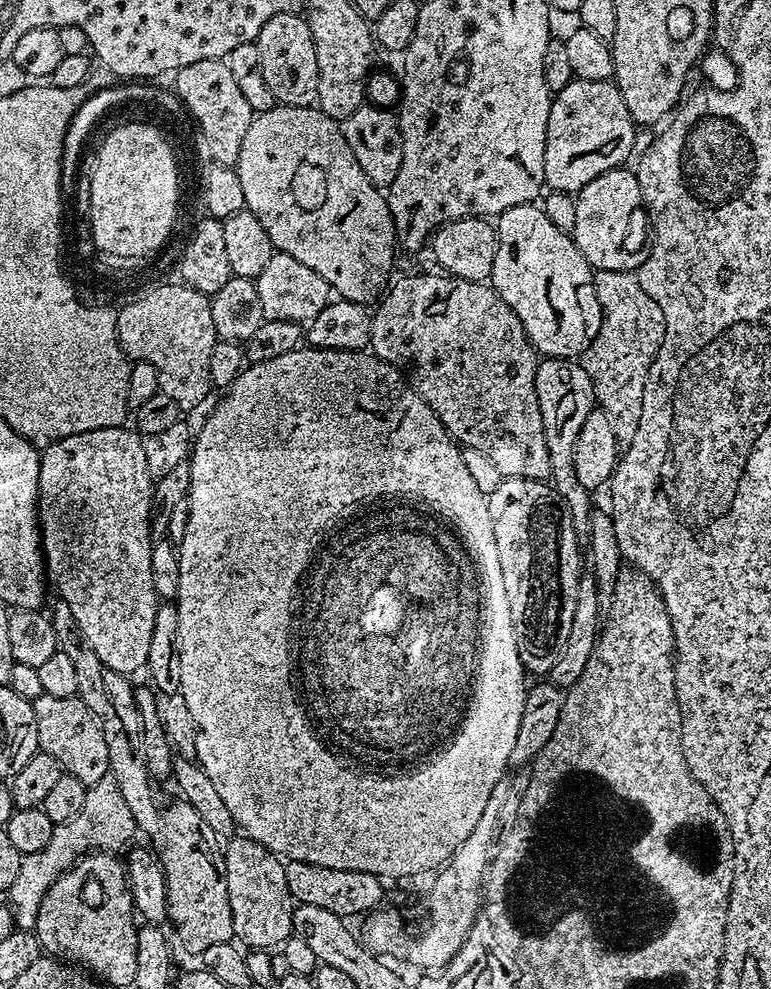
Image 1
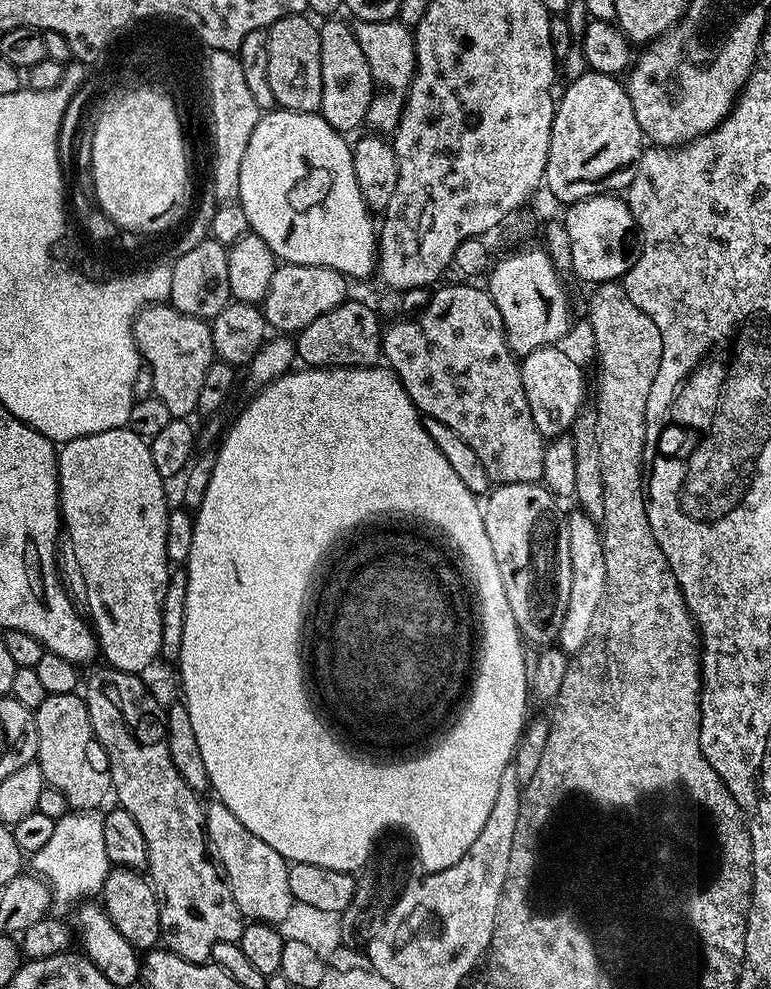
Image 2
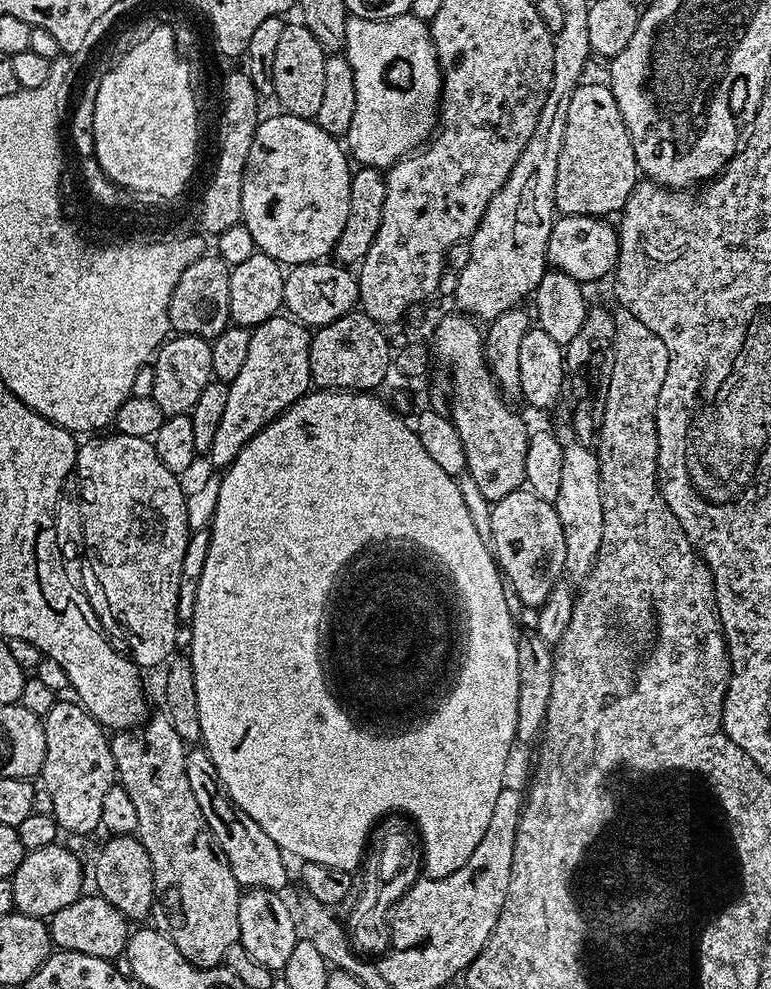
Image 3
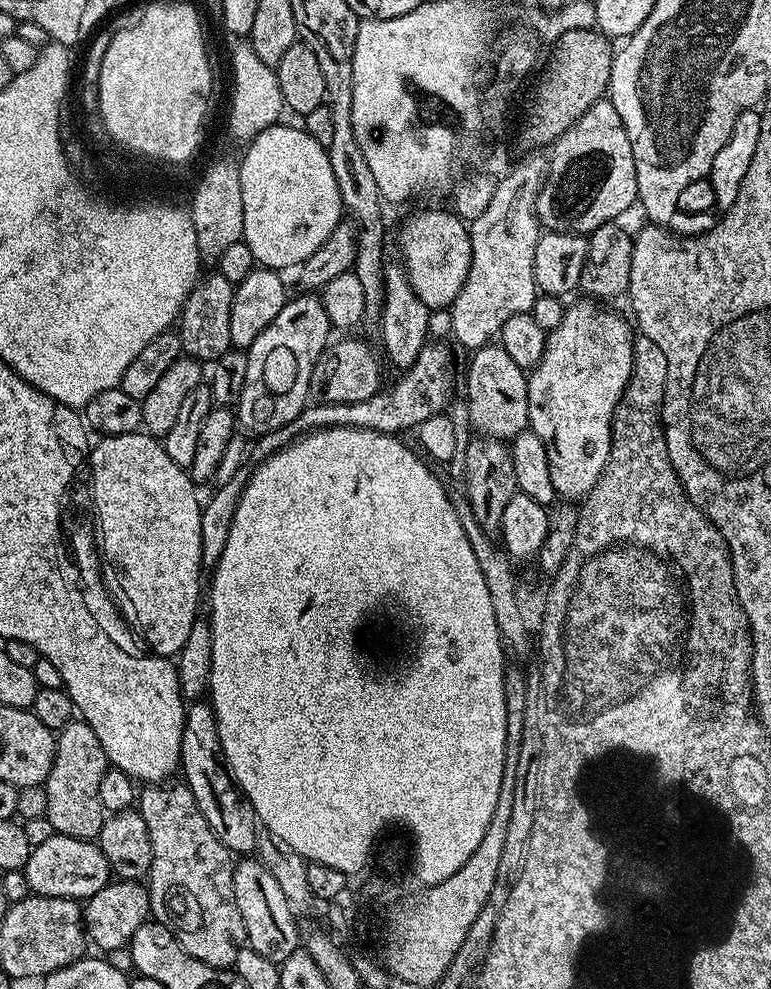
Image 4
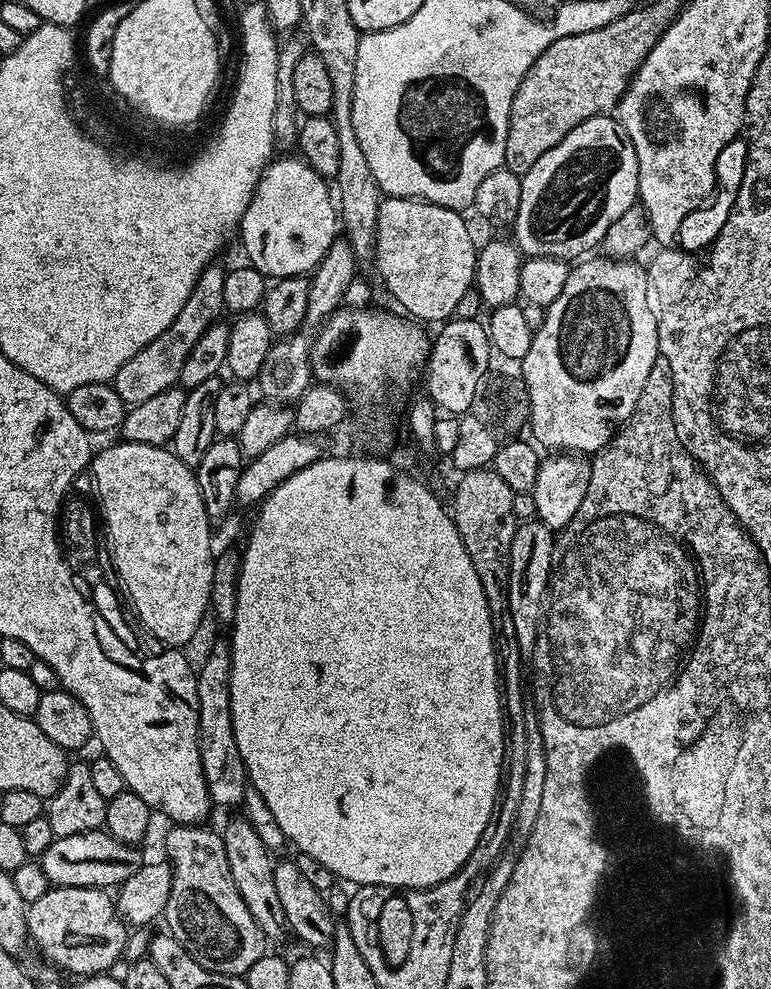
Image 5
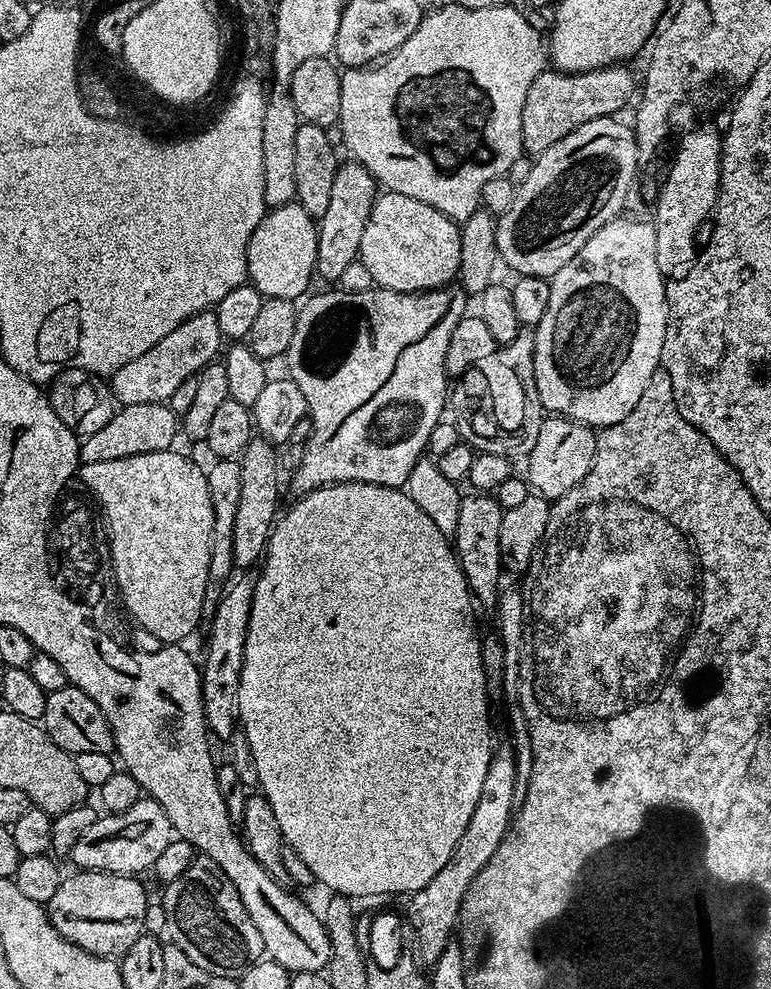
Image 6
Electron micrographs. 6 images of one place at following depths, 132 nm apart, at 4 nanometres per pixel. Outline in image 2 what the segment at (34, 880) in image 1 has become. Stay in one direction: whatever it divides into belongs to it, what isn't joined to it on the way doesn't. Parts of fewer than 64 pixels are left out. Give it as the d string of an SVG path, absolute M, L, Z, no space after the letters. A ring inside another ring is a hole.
M96 810L69 811L67 816L57 820L54 834L42 845L42 850L31 853L31 871L47 884L52 894L52 904L60 912L89 898L99 897L104 891L110 865L102 831L103 822L103 815Z

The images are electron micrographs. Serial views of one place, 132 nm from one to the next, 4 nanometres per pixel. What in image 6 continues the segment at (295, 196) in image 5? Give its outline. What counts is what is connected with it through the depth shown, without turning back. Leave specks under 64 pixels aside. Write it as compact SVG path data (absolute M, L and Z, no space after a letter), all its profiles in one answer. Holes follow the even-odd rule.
M295 202L271 209L261 218L248 243L247 275L261 296L295 301L296 296L303 297L309 291L308 283L314 280L316 271L317 231L317 221Z

